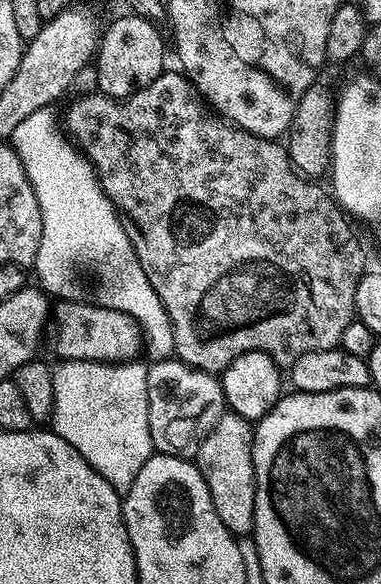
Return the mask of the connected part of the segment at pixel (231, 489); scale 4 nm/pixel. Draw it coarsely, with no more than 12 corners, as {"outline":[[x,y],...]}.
{"outline":[[227,412],[196,455],[216,516],[254,529],[251,419]]}

